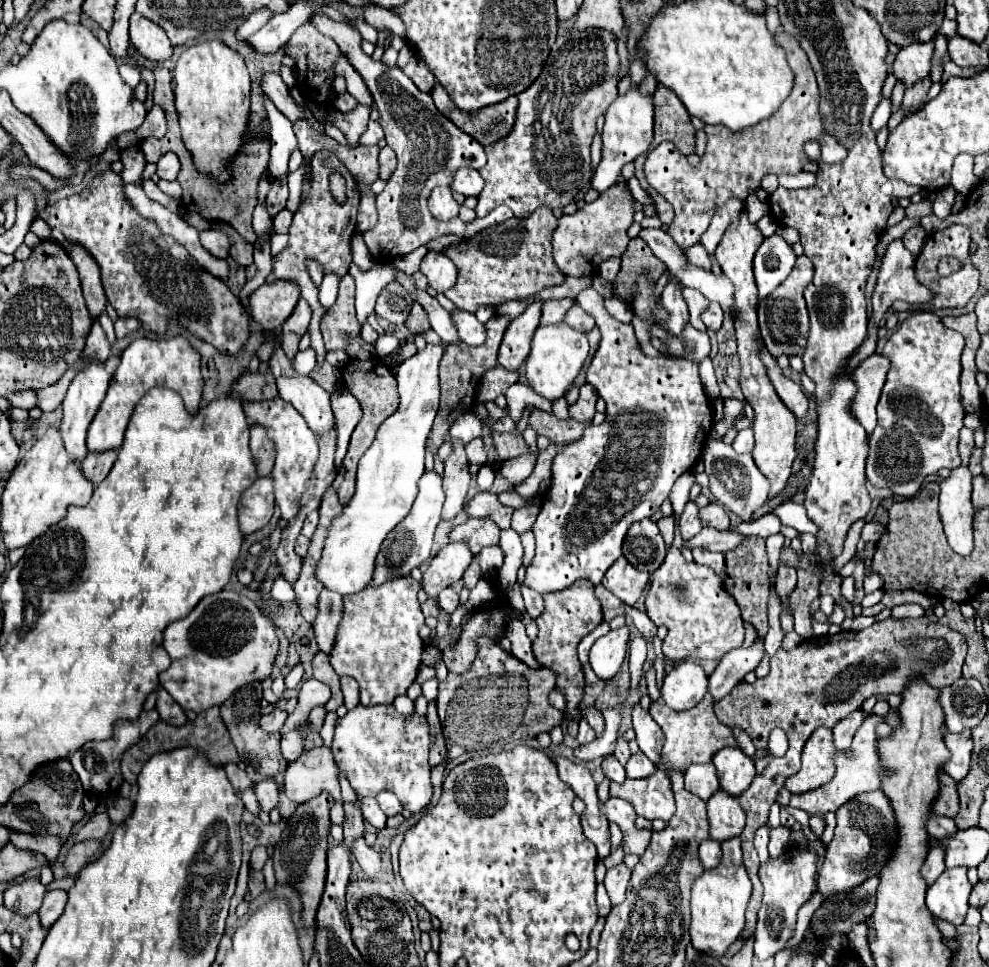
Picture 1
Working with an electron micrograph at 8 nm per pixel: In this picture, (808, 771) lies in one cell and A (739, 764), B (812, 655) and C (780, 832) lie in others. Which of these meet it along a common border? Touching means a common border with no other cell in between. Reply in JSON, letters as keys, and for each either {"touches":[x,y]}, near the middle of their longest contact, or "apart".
{"A":"apart","B":{"touches":[802,751]},"C":"apart"}

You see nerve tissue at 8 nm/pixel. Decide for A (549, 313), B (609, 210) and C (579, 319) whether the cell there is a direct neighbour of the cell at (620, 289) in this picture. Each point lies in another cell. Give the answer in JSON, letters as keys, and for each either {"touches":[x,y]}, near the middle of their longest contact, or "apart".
{"A":"apart","B":{"touches":[625,248]},"C":"apart"}

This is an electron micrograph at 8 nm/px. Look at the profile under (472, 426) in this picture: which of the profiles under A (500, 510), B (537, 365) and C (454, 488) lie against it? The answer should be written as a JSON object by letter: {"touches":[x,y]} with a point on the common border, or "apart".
{"A":"apart","B":"apart","C":{"touches":[459,438]}}

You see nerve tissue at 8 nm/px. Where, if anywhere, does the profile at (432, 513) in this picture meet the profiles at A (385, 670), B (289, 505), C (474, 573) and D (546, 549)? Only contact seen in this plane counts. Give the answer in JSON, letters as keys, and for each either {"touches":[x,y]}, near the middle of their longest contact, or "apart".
{"A":{"touches":[388,579]},"B":"apart","C":"apart","D":"apart"}

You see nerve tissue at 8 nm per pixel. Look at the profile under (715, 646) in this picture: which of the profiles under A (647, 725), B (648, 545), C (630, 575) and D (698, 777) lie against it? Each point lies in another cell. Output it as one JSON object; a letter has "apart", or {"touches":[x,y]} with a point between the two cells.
{"A":"apart","B":{"touches":[662,561]},"C":{"touches":[647,584]},"D":"apart"}

